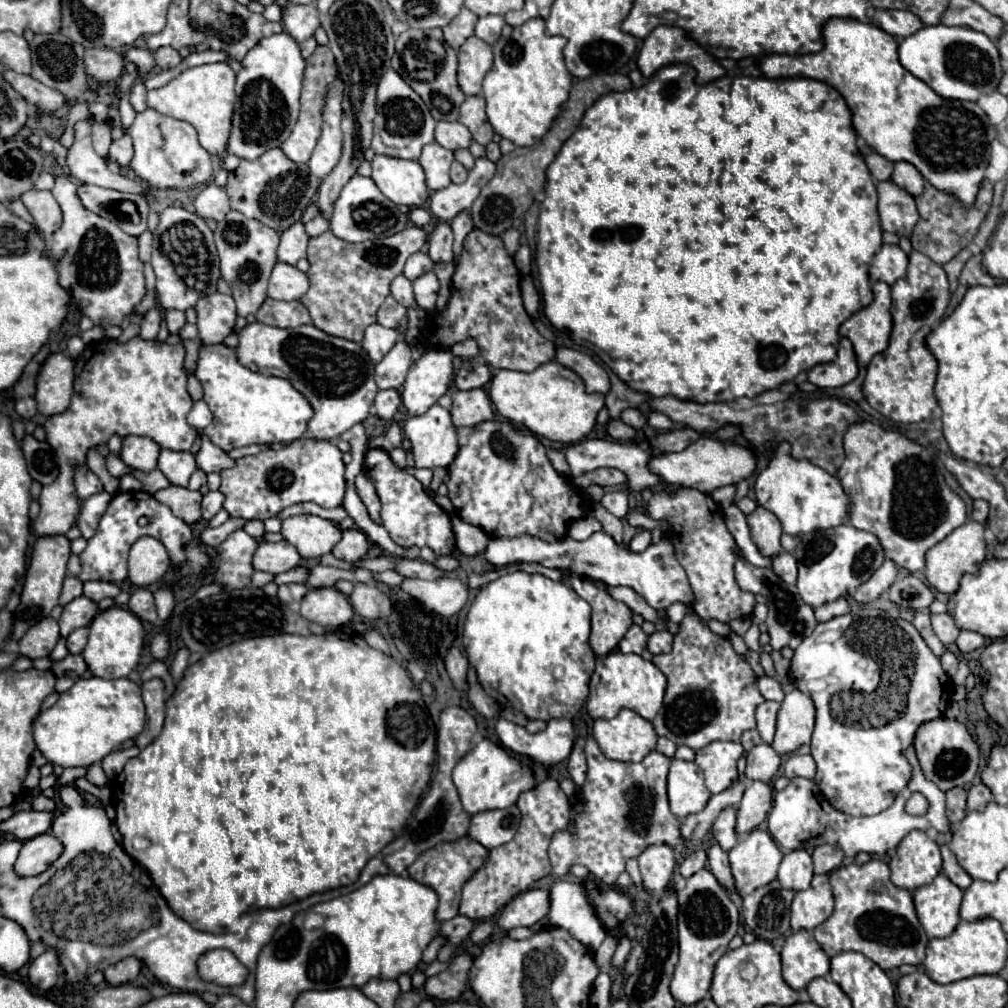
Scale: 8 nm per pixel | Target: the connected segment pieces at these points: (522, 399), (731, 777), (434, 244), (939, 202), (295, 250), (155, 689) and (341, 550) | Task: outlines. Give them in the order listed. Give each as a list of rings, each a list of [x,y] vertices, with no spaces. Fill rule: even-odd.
[[[557,361],[543,363],[531,373],[501,369],[493,375],[489,397],[497,413],[515,425],[523,425],[535,435],[559,443],[577,443],[593,429],[599,409],[605,405],[601,393],[585,393],[585,385],[577,373],[565,369]]]
[[[713,741],[697,751],[695,763],[705,775],[711,793],[725,791],[737,779],[737,759],[743,755],[741,743]]]
[[[439,223],[429,235],[429,257],[439,261],[453,261],[453,231],[449,223]]]
[[[983,179],[981,191],[977,193],[973,207],[963,207],[963,203],[955,195],[937,191],[931,183],[925,183],[925,191],[915,197],[921,219],[917,221],[917,225],[913,227],[913,233],[911,233],[913,249],[925,253],[937,265],[945,265],[947,261],[951,261],[963,247],[967,247],[973,241],[983,217],[989,211],[991,197],[993,197],[993,185],[989,183],[989,179]]]
[[[297,221],[293,227],[285,229],[281,233],[281,243],[277,249],[277,259],[289,265],[295,265],[301,257],[305,257],[309,235],[305,233],[305,227],[301,221]]]
[[[149,679],[143,683],[143,703],[147,707],[147,723],[145,723],[143,733],[135,739],[141,749],[147,747],[161,733],[163,719],[165,719],[163,689],[165,689],[165,685],[161,679]]]
[[[347,529],[347,531],[343,531],[341,541],[333,547],[333,555],[337,559],[353,563],[353,561],[363,559],[367,549],[369,549],[369,543],[367,543],[365,533],[361,533],[359,529]]]

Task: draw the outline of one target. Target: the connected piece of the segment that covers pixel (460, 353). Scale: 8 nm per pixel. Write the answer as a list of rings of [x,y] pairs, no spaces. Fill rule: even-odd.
[[[467,339],[467,341],[463,341],[463,343],[453,345],[453,347],[451,347],[451,353],[453,353],[455,357],[461,357],[461,359],[473,359],[473,357],[479,355],[479,347],[477,347],[475,339]]]

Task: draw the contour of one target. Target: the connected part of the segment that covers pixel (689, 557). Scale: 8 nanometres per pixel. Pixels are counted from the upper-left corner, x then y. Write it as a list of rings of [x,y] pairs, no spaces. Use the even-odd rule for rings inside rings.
[[[663,489],[653,493],[647,501],[647,515],[669,525],[665,537],[673,543],[677,561],[685,569],[693,589],[693,611],[703,619],[731,621],[749,617],[755,607],[755,595],[745,593],[737,587],[733,565],[735,565],[735,539],[727,531],[721,507],[705,493],[693,489]]]

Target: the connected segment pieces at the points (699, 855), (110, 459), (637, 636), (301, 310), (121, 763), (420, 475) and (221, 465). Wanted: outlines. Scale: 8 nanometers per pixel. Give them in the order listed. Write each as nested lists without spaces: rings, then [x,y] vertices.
[[[703,849],[693,851],[691,855],[687,855],[687,857],[681,861],[681,865],[679,865],[679,873],[687,879],[687,877],[691,877],[693,873],[697,873],[699,869],[703,869],[705,863],[707,863],[707,855],[705,855],[705,851],[703,851]]]
[[[109,453],[105,461],[107,461],[107,471],[109,471],[111,475],[115,475],[115,477],[121,477],[121,475],[125,475],[127,471],[133,471],[131,467],[127,467],[127,465],[125,465],[117,455],[113,455],[113,453]]]
[[[631,625],[625,637],[619,641],[619,651],[623,653],[641,653],[647,647],[647,635],[639,625]]]
[[[269,297],[259,307],[255,317],[257,323],[265,323],[273,327],[299,327],[311,323],[309,311],[301,301],[277,301]]]
[[[131,747],[131,749],[117,749],[117,751],[113,751],[113,753],[109,753],[103,761],[101,761],[101,767],[105,769],[105,773],[107,773],[107,777],[117,777],[121,771],[123,771],[123,767],[125,767],[125,763],[131,759],[131,757],[135,757],[139,753],[139,747]]]
[[[408,466],[407,469],[405,470],[407,473],[417,478],[420,481],[420,483],[423,485],[424,489],[430,488],[430,483],[433,477],[432,470],[419,470],[416,467],[410,467],[410,466]]]
[[[205,435],[201,437],[201,449],[199,453],[195,455],[197,459],[197,467],[205,473],[211,473],[211,471],[223,471],[223,469],[229,469],[235,465],[235,461],[219,447],[215,447]]]

